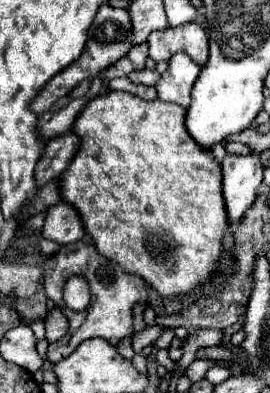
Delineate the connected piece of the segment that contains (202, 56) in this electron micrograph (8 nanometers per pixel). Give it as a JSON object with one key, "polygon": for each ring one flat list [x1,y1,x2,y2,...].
{"polygon":[[198,22,154,30,148,36,148,46,150,58,156,62,170,60,176,52,188,52,200,66,208,62,208,36]]}

